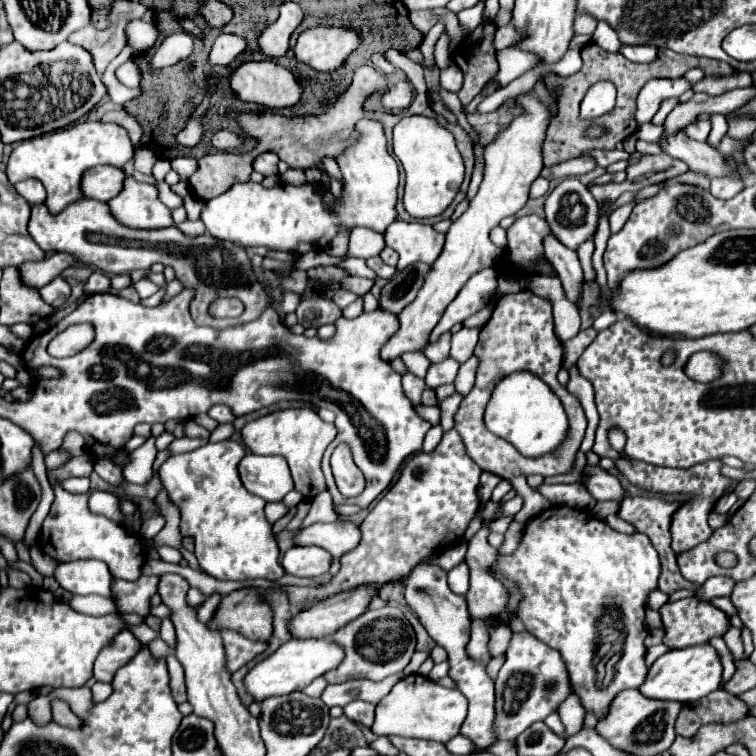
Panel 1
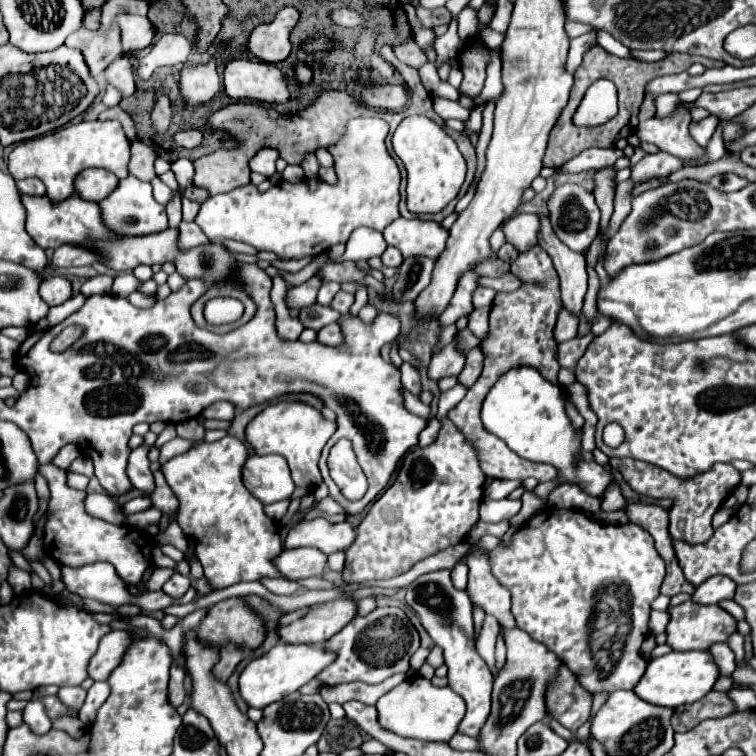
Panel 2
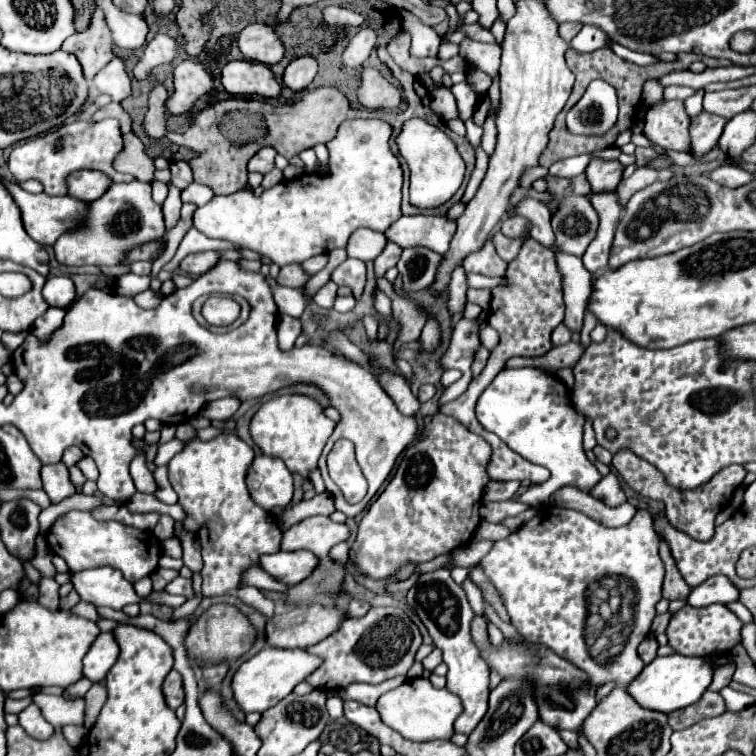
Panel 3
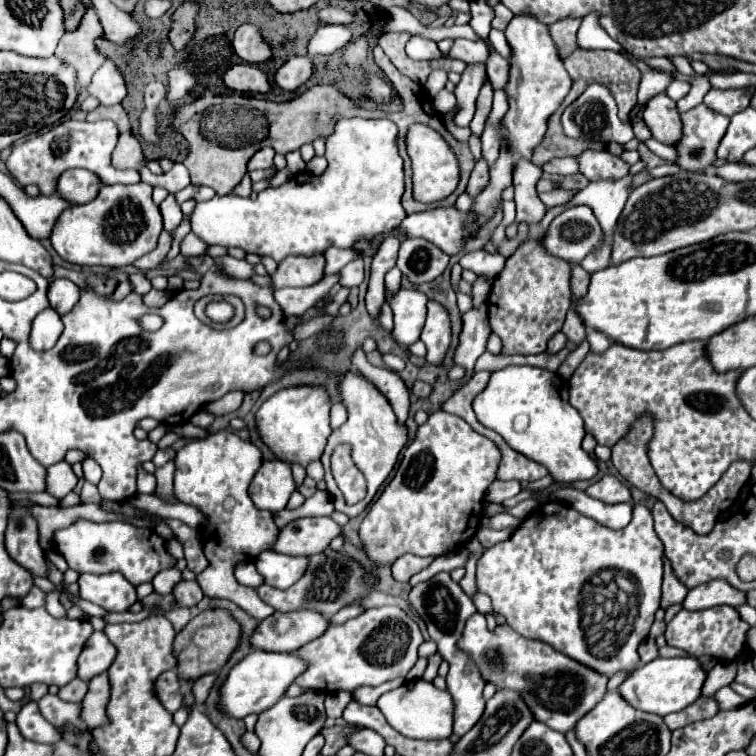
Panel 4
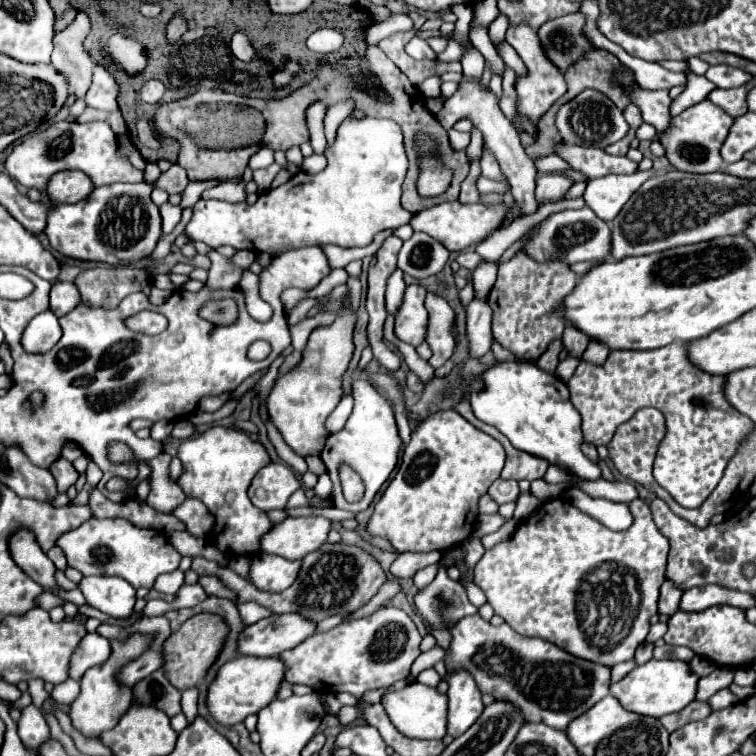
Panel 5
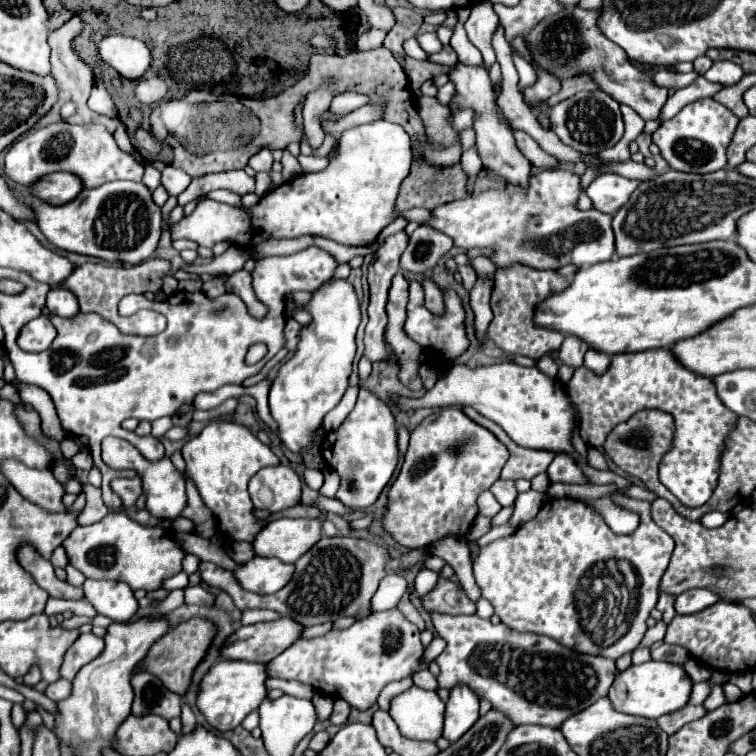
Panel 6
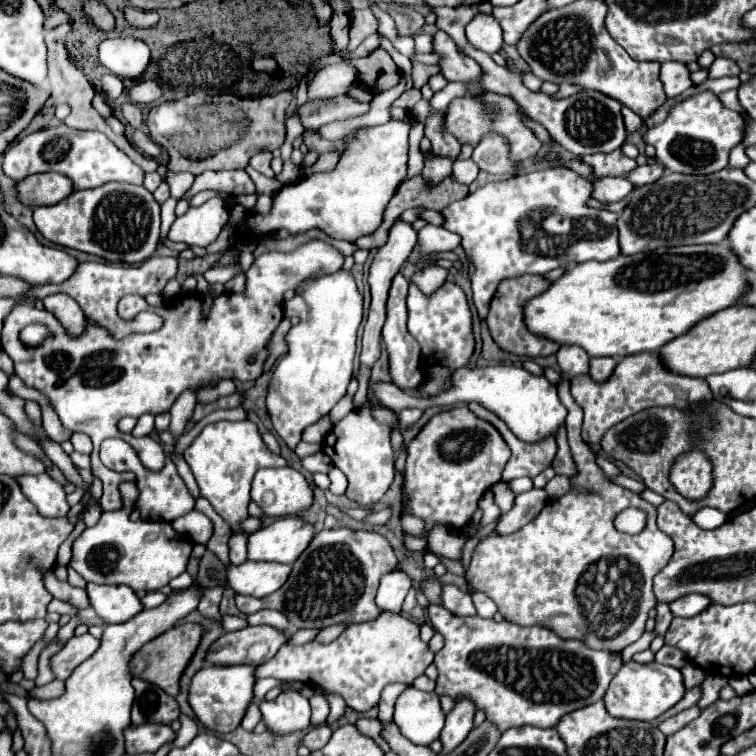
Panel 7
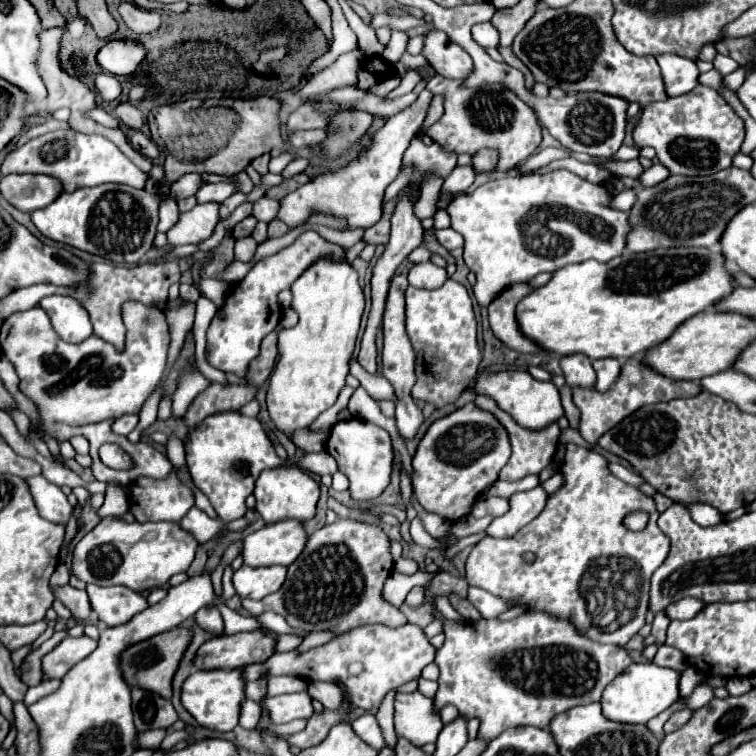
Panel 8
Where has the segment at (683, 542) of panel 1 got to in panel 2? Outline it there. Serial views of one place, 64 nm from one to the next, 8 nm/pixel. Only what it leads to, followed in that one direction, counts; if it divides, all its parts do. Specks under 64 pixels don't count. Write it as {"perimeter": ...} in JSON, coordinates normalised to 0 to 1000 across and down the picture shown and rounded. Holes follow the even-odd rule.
{"perimeter":[[[810,606],[807,616],[815,619],[823,632],[841,648],[844,653],[860,656],[860,659],[884,659],[889,661],[886,669],[886,709],[894,709],[894,714],[907,714],[913,720],[934,717],[942,706],[942,683],[952,672],[952,667],[971,651],[971,646],[979,640],[979,624],[966,614],[947,614],[939,624],[921,630],[918,635],[897,635],[894,630],[878,624],[876,619],[868,619],[865,614],[839,608],[839,606]]]}

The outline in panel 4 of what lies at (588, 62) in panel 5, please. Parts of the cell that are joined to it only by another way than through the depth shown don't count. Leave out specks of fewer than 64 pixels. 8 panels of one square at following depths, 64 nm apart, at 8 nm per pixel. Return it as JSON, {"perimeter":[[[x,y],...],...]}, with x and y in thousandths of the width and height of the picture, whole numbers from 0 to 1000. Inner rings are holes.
{"perimeter":[[[765,63],[754,74],[749,74],[746,87],[757,103],[757,119],[746,130],[746,140],[757,138],[780,111],[799,111],[815,130],[815,138],[820,143],[820,159],[831,159],[831,151],[836,140],[841,138],[841,122],[844,122],[844,108],[847,108],[847,95],[839,85],[833,85],[825,74],[807,66],[767,66]]]}

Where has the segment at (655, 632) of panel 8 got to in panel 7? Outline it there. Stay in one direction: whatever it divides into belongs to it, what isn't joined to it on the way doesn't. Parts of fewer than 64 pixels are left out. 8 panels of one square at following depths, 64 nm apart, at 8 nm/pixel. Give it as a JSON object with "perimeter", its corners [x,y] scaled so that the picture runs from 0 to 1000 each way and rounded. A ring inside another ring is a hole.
{"perimeter":[[[870,799],[870,802],[868,802],[868,810],[870,810],[870,812],[868,812],[868,831],[865,831],[865,836],[868,836],[870,841],[878,841],[892,815],[889,815],[884,799]]]}

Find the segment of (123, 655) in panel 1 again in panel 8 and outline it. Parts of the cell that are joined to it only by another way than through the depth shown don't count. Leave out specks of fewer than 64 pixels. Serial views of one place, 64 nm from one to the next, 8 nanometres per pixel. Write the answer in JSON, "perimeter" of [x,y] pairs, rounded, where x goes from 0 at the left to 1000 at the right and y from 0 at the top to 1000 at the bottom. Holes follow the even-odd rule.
{"perimeter":[[[87,841],[69,862],[63,862],[56,870],[56,889],[63,897],[82,897],[98,878],[103,878],[116,865],[122,865],[127,852],[130,849],[116,841],[106,841],[106,844]]]}

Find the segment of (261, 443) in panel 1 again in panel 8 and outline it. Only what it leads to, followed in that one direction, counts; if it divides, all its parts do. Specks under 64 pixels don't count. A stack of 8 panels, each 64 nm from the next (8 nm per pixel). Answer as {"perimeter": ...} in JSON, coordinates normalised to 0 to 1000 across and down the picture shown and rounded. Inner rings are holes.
{"perimeter":[[[421,341],[386,376],[386,389],[386,407],[394,413],[397,423],[389,434],[370,437],[368,442],[368,479],[357,497],[352,524],[357,553],[378,574],[410,563],[429,542],[444,534],[450,513],[458,508],[460,476],[468,466],[481,413],[481,389],[474,376],[474,362],[458,341]]]}

